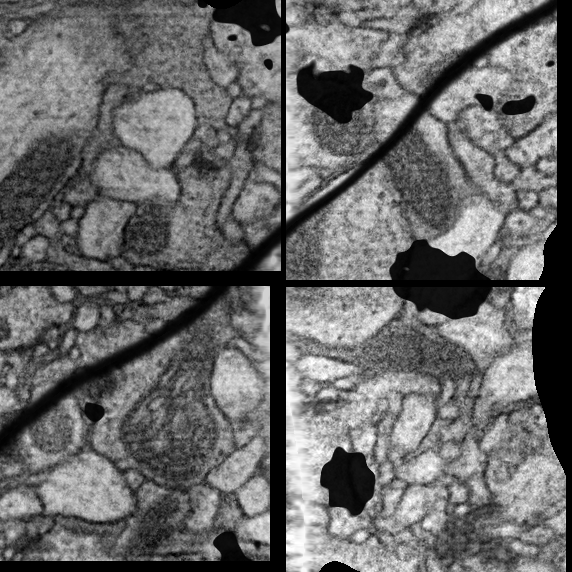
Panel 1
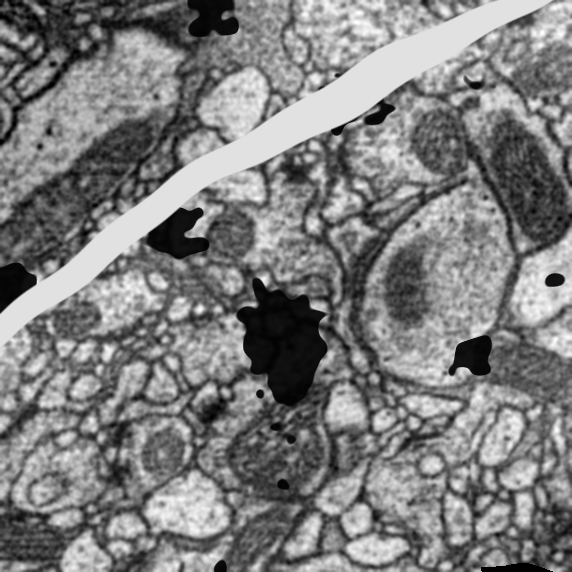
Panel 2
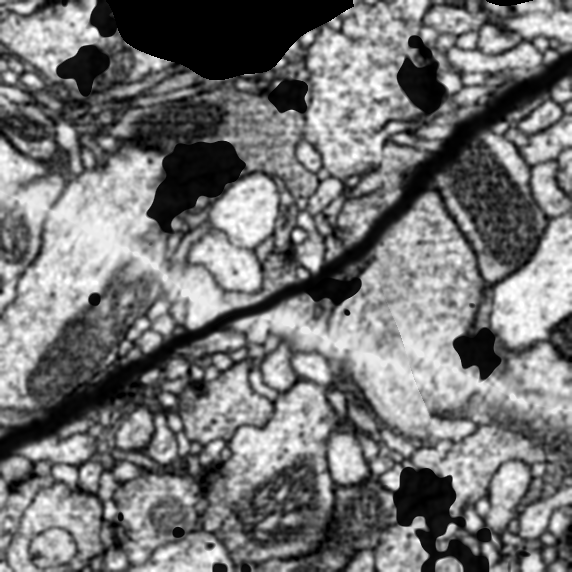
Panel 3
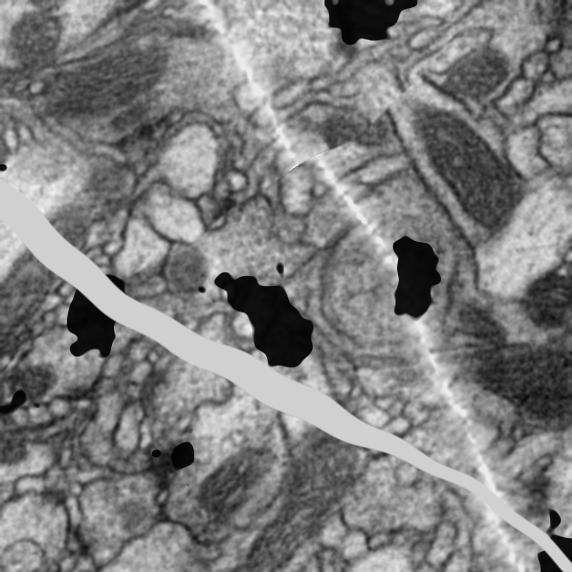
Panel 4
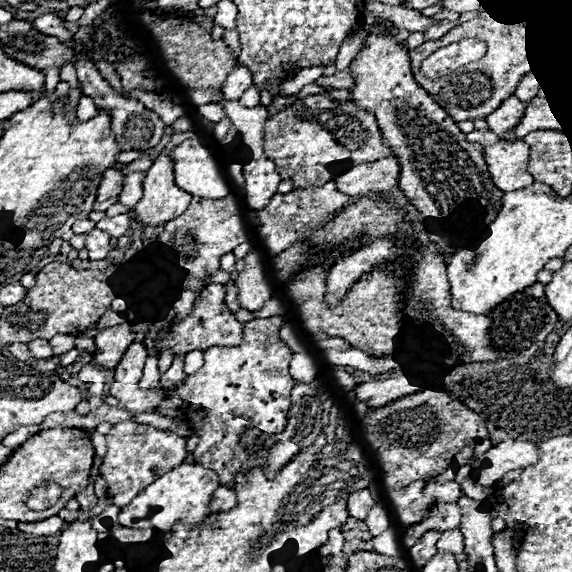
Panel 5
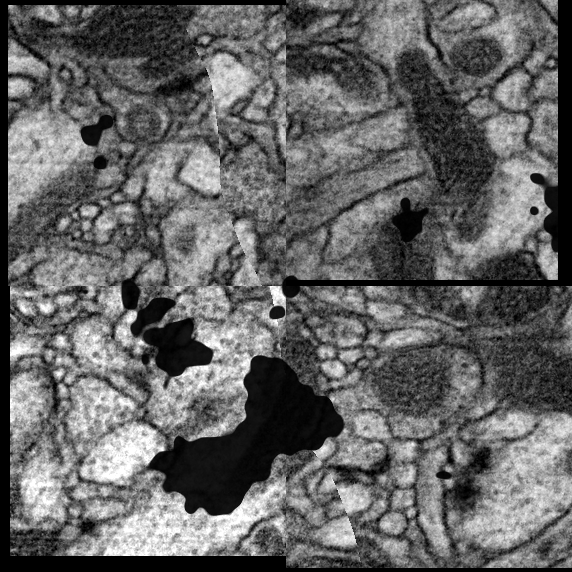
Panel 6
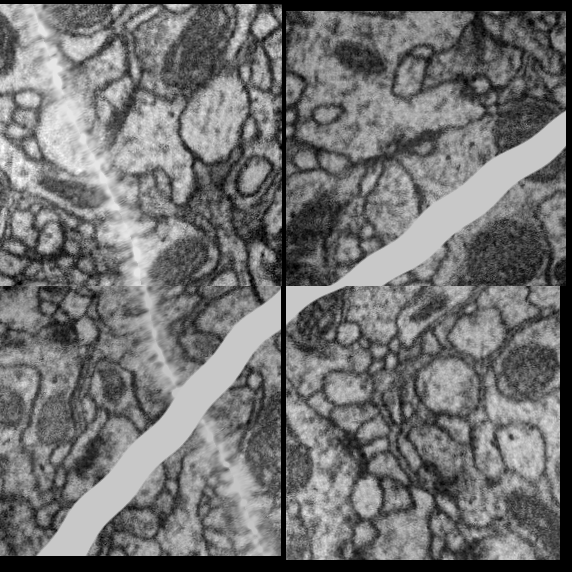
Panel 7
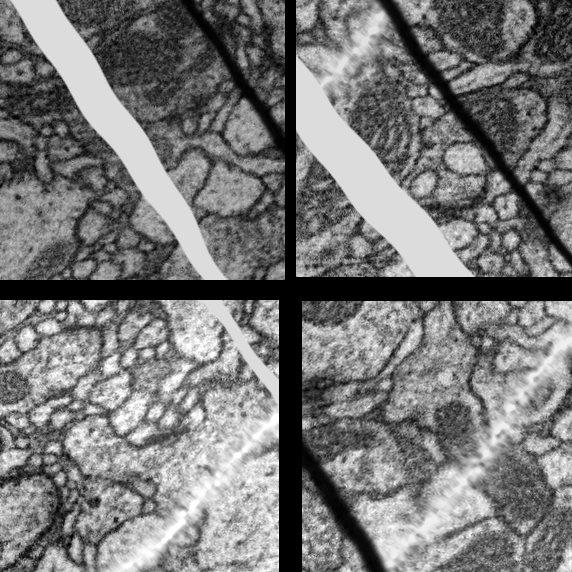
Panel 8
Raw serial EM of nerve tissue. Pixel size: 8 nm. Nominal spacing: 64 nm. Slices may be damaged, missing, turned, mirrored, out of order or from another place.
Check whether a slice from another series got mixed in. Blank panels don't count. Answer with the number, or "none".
7

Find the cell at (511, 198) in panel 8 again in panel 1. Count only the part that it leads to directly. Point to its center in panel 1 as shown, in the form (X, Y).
(364, 437)

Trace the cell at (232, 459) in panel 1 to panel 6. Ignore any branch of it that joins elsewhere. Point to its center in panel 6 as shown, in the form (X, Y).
(298, 501)

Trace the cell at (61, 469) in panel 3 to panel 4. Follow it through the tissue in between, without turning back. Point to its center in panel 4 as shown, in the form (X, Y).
(39, 484)

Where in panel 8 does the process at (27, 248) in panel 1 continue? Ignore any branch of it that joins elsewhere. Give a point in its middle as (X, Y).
(107, 275)

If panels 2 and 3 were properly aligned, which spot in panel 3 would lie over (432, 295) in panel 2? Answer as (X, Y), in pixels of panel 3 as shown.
(403, 304)

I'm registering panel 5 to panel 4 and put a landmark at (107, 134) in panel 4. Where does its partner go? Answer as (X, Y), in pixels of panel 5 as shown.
(144, 79)

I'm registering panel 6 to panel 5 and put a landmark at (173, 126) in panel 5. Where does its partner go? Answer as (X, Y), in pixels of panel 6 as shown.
(179, 121)

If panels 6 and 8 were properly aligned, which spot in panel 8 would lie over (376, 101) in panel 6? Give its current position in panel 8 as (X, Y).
(412, 470)

